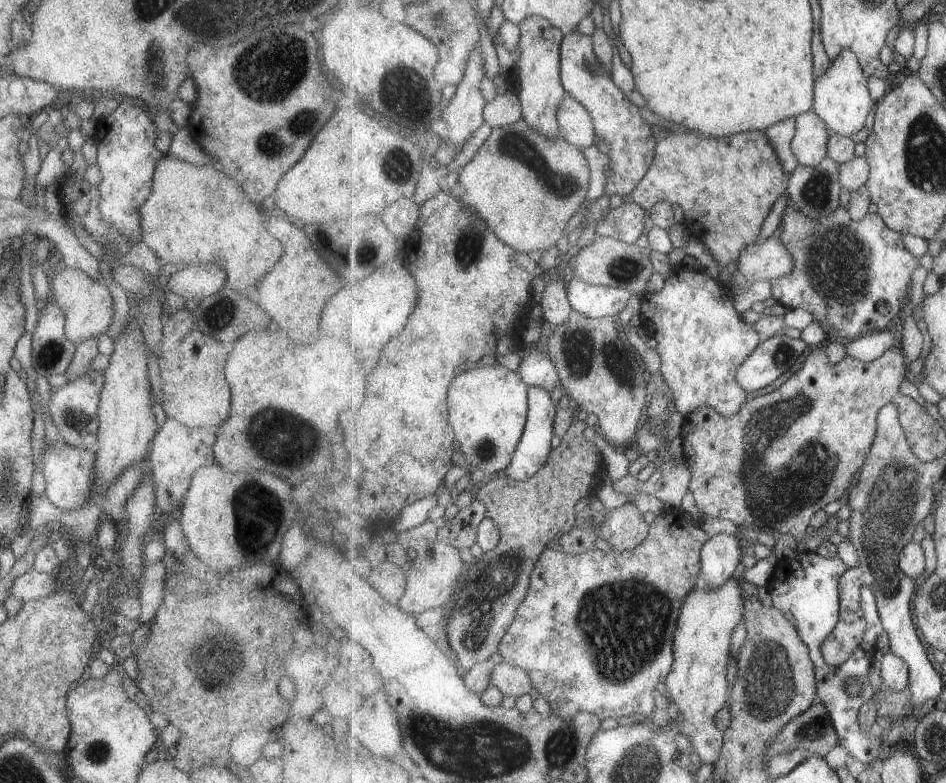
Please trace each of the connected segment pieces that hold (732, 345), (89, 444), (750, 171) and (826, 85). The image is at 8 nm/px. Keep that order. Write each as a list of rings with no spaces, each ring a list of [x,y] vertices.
[[[685,265],[675,267],[666,274],[669,278],[665,281],[665,288],[660,291],[655,291],[654,293],[647,292],[641,299],[641,311],[645,315],[645,318],[647,318],[647,328],[649,328],[651,336],[656,339],[657,348],[655,350],[661,358],[660,372],[671,389],[674,406],[683,416],[687,416],[690,412],[701,407],[714,408],[717,412],[720,412],[726,417],[735,416],[747,402],[747,398],[749,398],[749,396],[747,396],[748,392],[738,383],[738,368],[754,354],[754,350],[762,343],[762,336],[754,325],[743,320],[741,313],[735,308],[734,302],[731,302],[731,300],[725,296],[725,292],[723,292],[723,288],[721,288],[718,279],[713,280],[713,278],[707,276],[704,271],[700,269],[691,270],[691,268]]]
[[[89,370],[76,381],[65,383],[58,387],[56,392],[50,394],[48,401],[48,413],[54,426],[57,427],[58,437],[73,448],[95,449],[97,446],[98,431],[98,402],[102,389],[104,376],[96,370]]]
[[[653,125],[652,128],[654,131],[661,129],[655,136],[656,155],[631,198],[646,210],[651,210],[658,202],[663,201],[678,204],[685,214],[683,225],[709,248],[717,264],[721,267],[727,266],[729,262],[737,264],[742,250],[757,242],[773,205],[781,196],[788,194],[790,187],[791,174],[787,175],[785,172],[767,134],[765,131],[747,131],[717,138],[673,126],[659,128]]]
[[[845,49],[843,52],[831,63],[831,66],[827,69],[827,72],[824,72],[821,76],[816,78],[814,82],[814,108],[813,110],[826,122],[826,126],[829,128],[831,133],[839,133],[843,136],[850,137],[853,134],[857,134],[857,132],[863,129],[863,126],[867,124],[867,116],[869,116],[869,112],[871,112],[871,108],[873,108],[873,104],[877,104],[878,102],[873,101],[873,96],[871,96],[871,92],[869,92],[869,84],[867,84],[867,76],[862,64],[860,63],[859,57],[853,52],[851,49]]]

